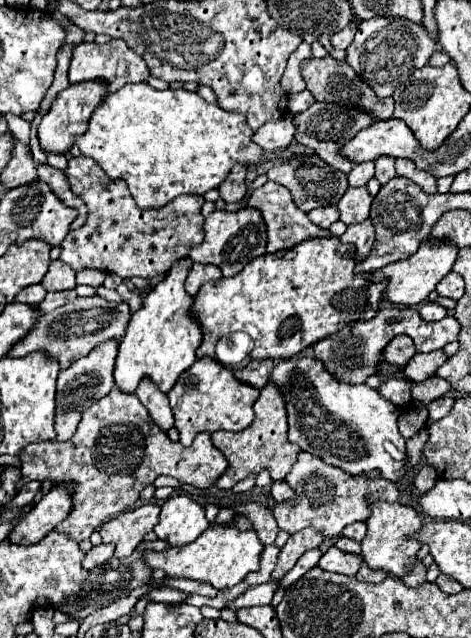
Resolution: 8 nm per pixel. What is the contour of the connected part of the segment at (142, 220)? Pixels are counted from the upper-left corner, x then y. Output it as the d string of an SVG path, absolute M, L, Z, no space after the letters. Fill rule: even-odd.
M83 155L69 159L65 175L71 191L81 197L89 209L85 225L71 231L61 243L59 259L75 271L97 269L117 273L125 281L133 277L153 279L167 273L177 259L187 257L191 247L203 243L205 217L201 215L201 205L205 199L199 195L181 195L165 207L141 209L129 195L125 181L111 181L93 159Z

